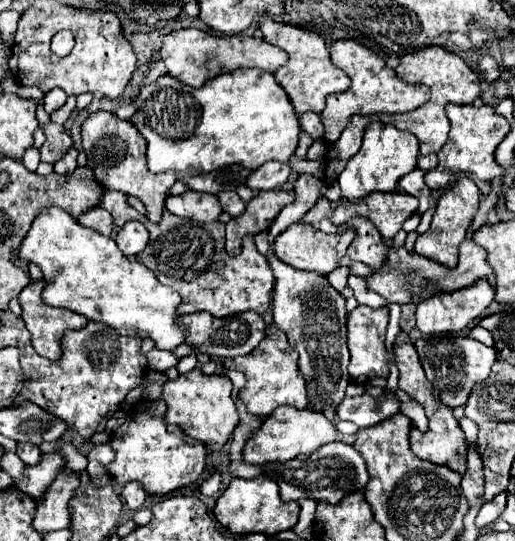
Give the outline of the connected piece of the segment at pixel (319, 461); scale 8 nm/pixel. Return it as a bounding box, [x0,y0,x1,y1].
[263,442,369,504]

